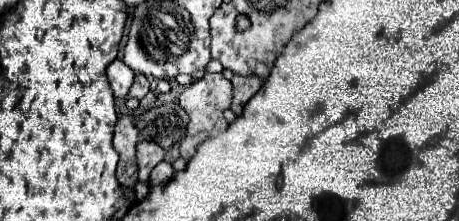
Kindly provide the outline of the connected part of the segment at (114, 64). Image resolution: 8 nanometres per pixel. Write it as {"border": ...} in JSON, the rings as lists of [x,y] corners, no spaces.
{"border":[[[115,59],[107,67],[107,77],[109,77],[109,83],[111,83],[111,89],[113,89],[115,97],[123,97],[125,99],[131,83],[133,83],[135,73],[121,59]]]}

